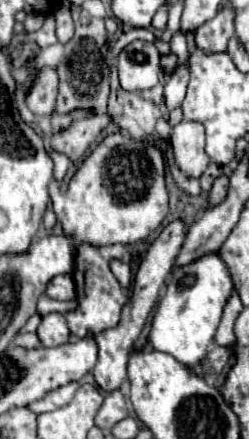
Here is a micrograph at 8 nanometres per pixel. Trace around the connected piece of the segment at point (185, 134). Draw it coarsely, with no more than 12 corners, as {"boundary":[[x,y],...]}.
{"boundary":[[179,123],[171,135],[175,163],[199,179],[209,165],[201,123]]}

